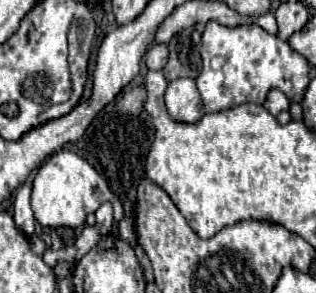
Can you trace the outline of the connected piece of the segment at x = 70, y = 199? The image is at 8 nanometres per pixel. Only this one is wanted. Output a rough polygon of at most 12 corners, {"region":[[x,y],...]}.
{"region":[[70,150],[50,156],[32,186],[42,226],[78,228],[100,204],[124,216],[108,182]]}

